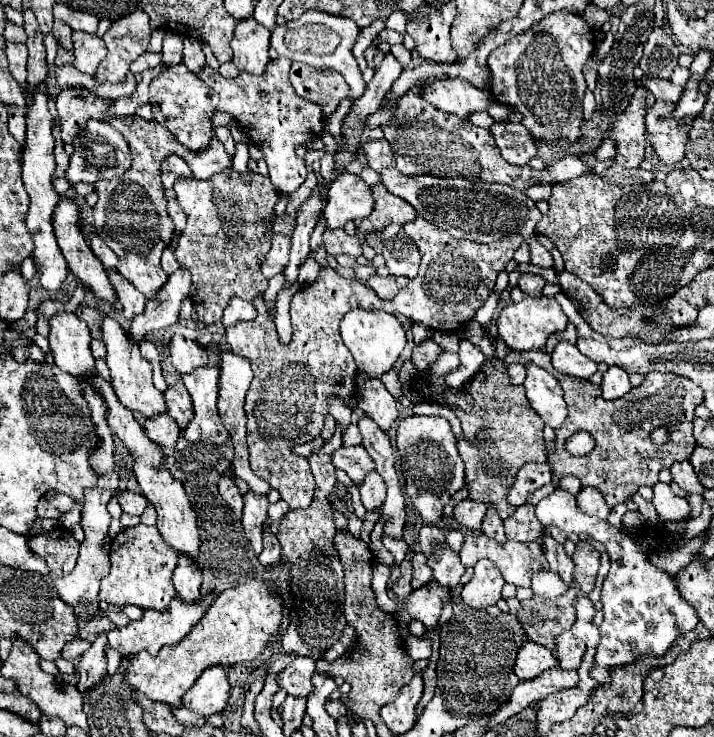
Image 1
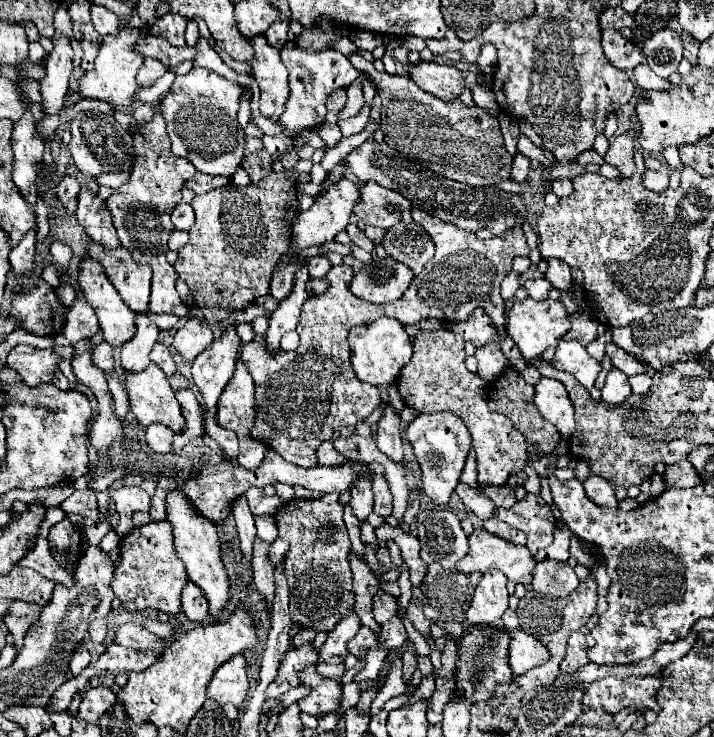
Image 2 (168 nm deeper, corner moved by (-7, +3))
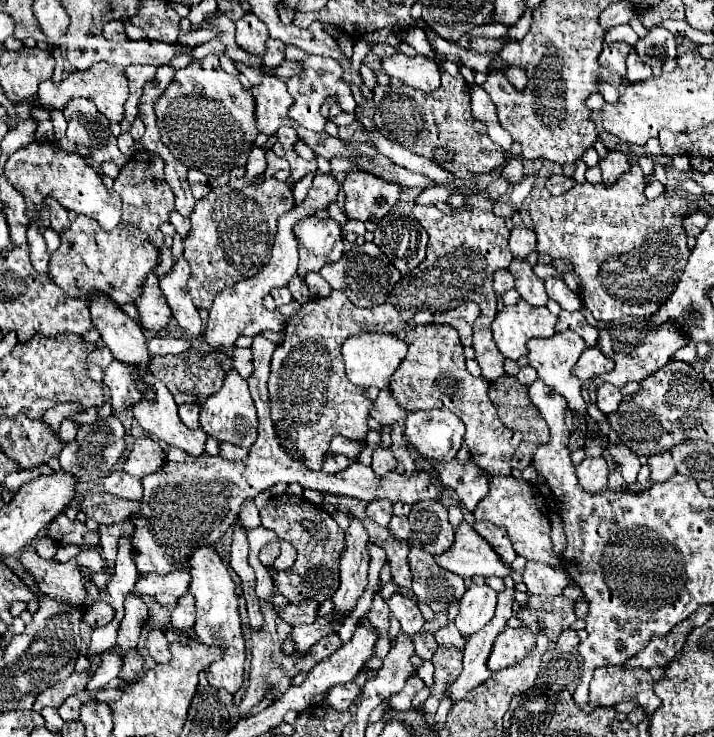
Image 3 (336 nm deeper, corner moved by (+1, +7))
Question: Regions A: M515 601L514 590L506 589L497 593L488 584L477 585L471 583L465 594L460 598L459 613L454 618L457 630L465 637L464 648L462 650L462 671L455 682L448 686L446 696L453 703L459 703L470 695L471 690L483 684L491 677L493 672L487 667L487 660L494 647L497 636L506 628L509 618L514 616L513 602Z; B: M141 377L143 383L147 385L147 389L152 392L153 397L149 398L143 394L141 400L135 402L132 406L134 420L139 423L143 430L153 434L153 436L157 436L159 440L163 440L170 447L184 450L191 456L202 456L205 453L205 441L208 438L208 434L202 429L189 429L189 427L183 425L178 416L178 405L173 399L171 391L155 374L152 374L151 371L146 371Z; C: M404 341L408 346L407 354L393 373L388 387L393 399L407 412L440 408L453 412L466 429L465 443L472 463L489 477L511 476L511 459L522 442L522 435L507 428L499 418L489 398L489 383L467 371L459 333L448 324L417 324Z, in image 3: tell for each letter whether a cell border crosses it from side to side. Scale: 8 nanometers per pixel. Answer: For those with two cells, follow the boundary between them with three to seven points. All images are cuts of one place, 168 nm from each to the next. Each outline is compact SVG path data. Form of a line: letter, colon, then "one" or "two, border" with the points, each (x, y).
A: two, border (498, 593), (496, 595), (495, 610), (489, 621), (465, 637)
B: one
C: one

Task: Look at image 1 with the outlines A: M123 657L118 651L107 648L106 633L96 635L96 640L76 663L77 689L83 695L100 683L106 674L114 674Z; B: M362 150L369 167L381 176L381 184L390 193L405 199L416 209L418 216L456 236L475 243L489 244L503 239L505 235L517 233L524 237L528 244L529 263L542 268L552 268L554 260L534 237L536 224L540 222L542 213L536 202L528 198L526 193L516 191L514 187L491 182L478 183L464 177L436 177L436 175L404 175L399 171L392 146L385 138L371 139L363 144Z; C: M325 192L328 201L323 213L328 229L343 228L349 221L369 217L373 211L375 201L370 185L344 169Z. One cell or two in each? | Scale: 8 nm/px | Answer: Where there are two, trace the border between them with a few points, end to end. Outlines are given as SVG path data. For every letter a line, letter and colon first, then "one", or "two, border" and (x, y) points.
A: two, border (107, 648), (104, 651), (107, 673)
B: one
C: one

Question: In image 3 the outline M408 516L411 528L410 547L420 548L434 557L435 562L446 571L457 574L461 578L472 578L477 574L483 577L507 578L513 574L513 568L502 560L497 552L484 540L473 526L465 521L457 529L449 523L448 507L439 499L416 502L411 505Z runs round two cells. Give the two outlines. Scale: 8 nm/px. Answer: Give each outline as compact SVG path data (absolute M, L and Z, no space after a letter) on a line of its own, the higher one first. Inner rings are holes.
M439 499L416 502L411 505L410 513L410 547L420 548L432 557L451 548L455 541L455 529L449 523L448 507Z
M465 521L455 529L455 541L451 548L435 556L434 560L441 568L461 578L472 578L478 574L504 579L513 574L510 564L503 561L491 544Z

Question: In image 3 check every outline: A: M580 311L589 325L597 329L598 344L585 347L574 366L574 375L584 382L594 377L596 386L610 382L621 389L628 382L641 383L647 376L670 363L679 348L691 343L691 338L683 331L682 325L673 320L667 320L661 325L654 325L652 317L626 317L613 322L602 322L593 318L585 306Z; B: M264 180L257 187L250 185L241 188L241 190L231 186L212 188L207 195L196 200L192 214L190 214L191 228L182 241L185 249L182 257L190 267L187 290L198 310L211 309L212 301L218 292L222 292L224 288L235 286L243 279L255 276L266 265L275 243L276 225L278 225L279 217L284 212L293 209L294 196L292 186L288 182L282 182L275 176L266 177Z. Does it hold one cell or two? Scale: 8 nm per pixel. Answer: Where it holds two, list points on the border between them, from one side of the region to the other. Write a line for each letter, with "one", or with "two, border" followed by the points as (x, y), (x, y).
A: two, border (595, 345), (614, 361), (614, 367), (610, 371), (594, 377)
B: one

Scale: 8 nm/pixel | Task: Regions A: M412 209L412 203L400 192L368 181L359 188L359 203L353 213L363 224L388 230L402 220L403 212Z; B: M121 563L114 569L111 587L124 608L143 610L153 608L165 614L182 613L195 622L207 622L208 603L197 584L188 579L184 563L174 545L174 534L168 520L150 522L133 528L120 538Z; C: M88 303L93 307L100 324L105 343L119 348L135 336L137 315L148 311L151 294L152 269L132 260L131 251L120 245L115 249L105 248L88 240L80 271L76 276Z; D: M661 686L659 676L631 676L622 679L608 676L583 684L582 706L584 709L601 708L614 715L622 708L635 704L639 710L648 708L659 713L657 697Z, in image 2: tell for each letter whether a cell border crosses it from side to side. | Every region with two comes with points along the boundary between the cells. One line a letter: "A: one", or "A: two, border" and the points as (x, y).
A: one
B: two, border (189, 580), (181, 590), (180, 608), (182, 610)
C: two, border (84, 259), (94, 259), (103, 268), (108, 281), (120, 297), (137, 314)
D: one

